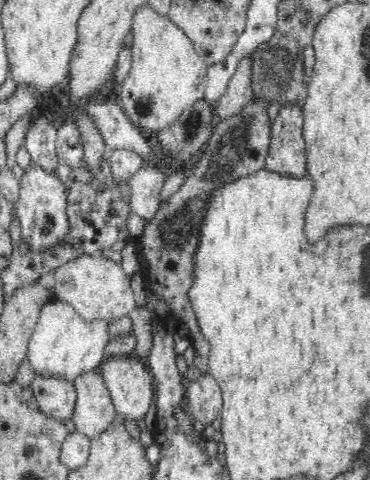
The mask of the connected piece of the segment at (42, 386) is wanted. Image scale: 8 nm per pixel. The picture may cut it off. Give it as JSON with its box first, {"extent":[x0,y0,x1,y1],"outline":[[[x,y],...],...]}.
{"extent":[31,375,78,423],"outline":[[[37,375],[31,389],[46,416],[62,423],[74,421],[74,407],[78,397],[73,383]]]}

